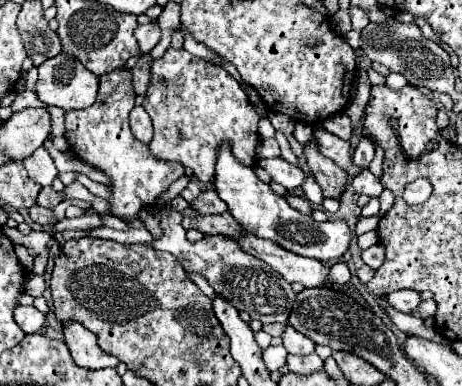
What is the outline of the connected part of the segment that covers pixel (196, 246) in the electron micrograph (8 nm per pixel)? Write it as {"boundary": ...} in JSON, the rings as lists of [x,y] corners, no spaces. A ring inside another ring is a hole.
{"boundary":[[[165,207],[161,211],[161,227],[163,227],[163,237],[153,239],[149,231],[145,229],[127,229],[127,231],[115,231],[109,227],[99,227],[99,237],[101,239],[113,239],[119,243],[147,243],[153,245],[157,251],[171,253],[177,257],[181,267],[189,273],[199,273],[209,281],[209,285],[221,293],[235,309],[247,311],[251,319],[257,319],[261,323],[287,323],[287,317],[291,313],[291,307],[295,303],[295,293],[291,289],[291,283],[285,281],[279,273],[273,273],[269,265],[265,265],[259,257],[253,257],[241,249],[233,239],[225,235],[207,235],[201,241],[189,241],[185,237],[185,229],[181,225],[183,217],[179,211],[173,207]]]}

